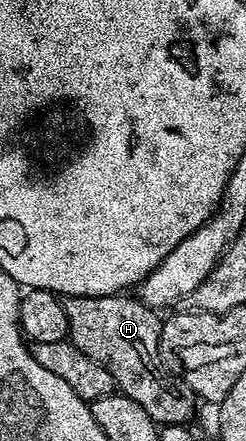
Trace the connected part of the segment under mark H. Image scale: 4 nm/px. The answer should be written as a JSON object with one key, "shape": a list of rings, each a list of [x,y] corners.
{"shape":[[[131,294],[114,296],[64,296],[63,309],[71,343],[89,354],[93,362],[109,370],[112,385],[122,395],[133,398],[156,424],[187,424],[195,412],[197,397],[191,387],[161,366],[159,330],[161,316]]]}

